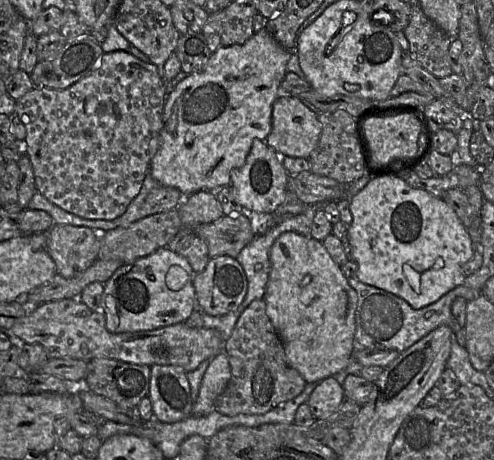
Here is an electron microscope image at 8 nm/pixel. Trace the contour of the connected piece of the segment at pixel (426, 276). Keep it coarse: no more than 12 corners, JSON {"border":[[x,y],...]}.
{"border":[[400,177],[349,198],[359,281],[421,309],[474,255],[456,212]]}

